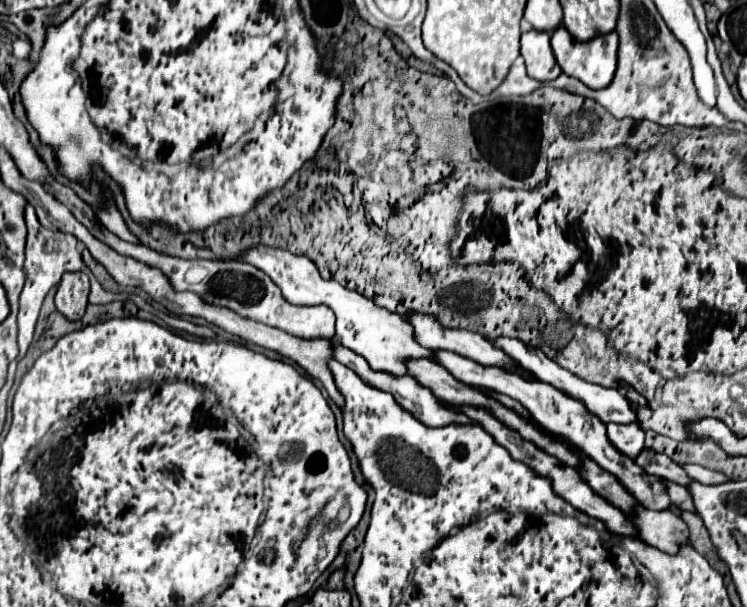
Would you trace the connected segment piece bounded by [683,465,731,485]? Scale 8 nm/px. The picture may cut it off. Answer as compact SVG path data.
M687 465L687 467L683 467L683 469L689 473L689 477L693 477L695 481L699 481L699 483L703 483L703 485L721 485L721 483L731 481L727 475L723 475L723 473L719 473L719 471L703 469L703 467L699 467L699 465Z

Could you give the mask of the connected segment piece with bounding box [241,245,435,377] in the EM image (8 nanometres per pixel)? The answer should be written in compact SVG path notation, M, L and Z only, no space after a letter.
M259 245L249 249L241 257L241 261L251 263L257 269L265 271L279 285L279 289L283 291L283 297L291 301L293 305L319 305L319 303L329 305L337 315L337 337L341 339L341 345L365 357L375 371L383 371L393 377L403 377L409 373L407 361L411 359L435 361L435 351L417 343L415 329L411 323L403 321L403 317L399 317L397 313L391 313L385 307L375 305L371 299L359 295L357 291L345 289L333 279L325 281L311 259L303 255L301 257L293 255L285 249L271 249L271 247Z

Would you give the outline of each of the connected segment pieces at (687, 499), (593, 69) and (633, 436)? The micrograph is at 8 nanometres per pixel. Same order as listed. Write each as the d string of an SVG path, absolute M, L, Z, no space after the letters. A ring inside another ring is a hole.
M667 481L667 492L674 505L681 510L695 512L692 496L685 487Z
M559 25L551 35L551 47L553 47L553 55L565 75L579 79L581 83L585 83L591 89L601 89L611 83L613 73L615 73L615 63L617 63L617 33L615 31L607 33L607 35L599 35L595 39L583 43L583 41L577 41L575 37L571 37L571 33L567 33L567 29L563 25Z
M611 423L607 425L607 437L613 443L613 447L629 459L637 459L645 449L645 431L639 429L639 425Z

